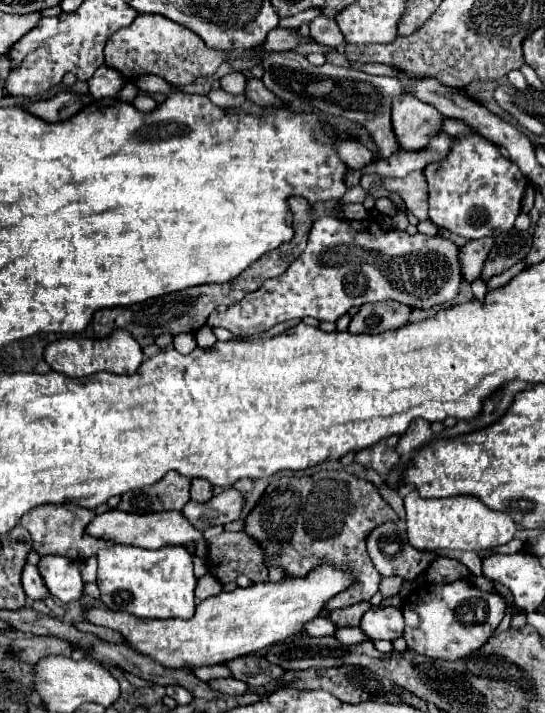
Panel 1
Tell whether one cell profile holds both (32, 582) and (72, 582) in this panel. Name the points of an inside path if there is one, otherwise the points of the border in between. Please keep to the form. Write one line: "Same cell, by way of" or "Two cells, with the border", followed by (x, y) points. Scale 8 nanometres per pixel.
Two cells, with the border (37, 566), (38, 571), (40, 572), (40, 575), (42, 576), (42, 579), (44, 580), (44, 583), (46, 584), (48, 591), (50, 592), (50, 596)

